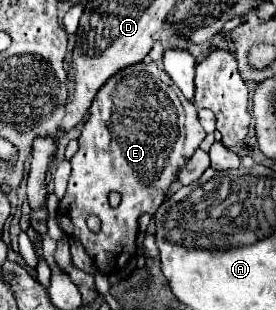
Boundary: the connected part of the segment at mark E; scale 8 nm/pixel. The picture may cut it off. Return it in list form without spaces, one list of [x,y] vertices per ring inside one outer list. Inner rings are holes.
[[[134,63],[130,67],[124,67],[98,89],[98,95],[90,105],[88,119],[78,139],[80,149],[70,159],[72,175],[68,181],[68,191],[58,207],[60,217],[64,215],[68,221],[58,223],[66,235],[82,241],[84,249],[102,273],[116,273],[132,259],[132,255],[136,253],[134,241],[138,233],[138,217],[142,213],[152,215],[160,207],[170,183],[174,181],[174,175],[178,173],[180,163],[186,163],[190,159],[205,136],[198,120],[198,109],[192,101],[184,99],[172,79],[156,63]],[[110,191],[118,191],[122,195],[122,203],[116,209],[112,209],[108,203]],[[90,215],[96,215],[102,221],[102,229],[98,233],[92,233],[86,225],[86,219]]]

